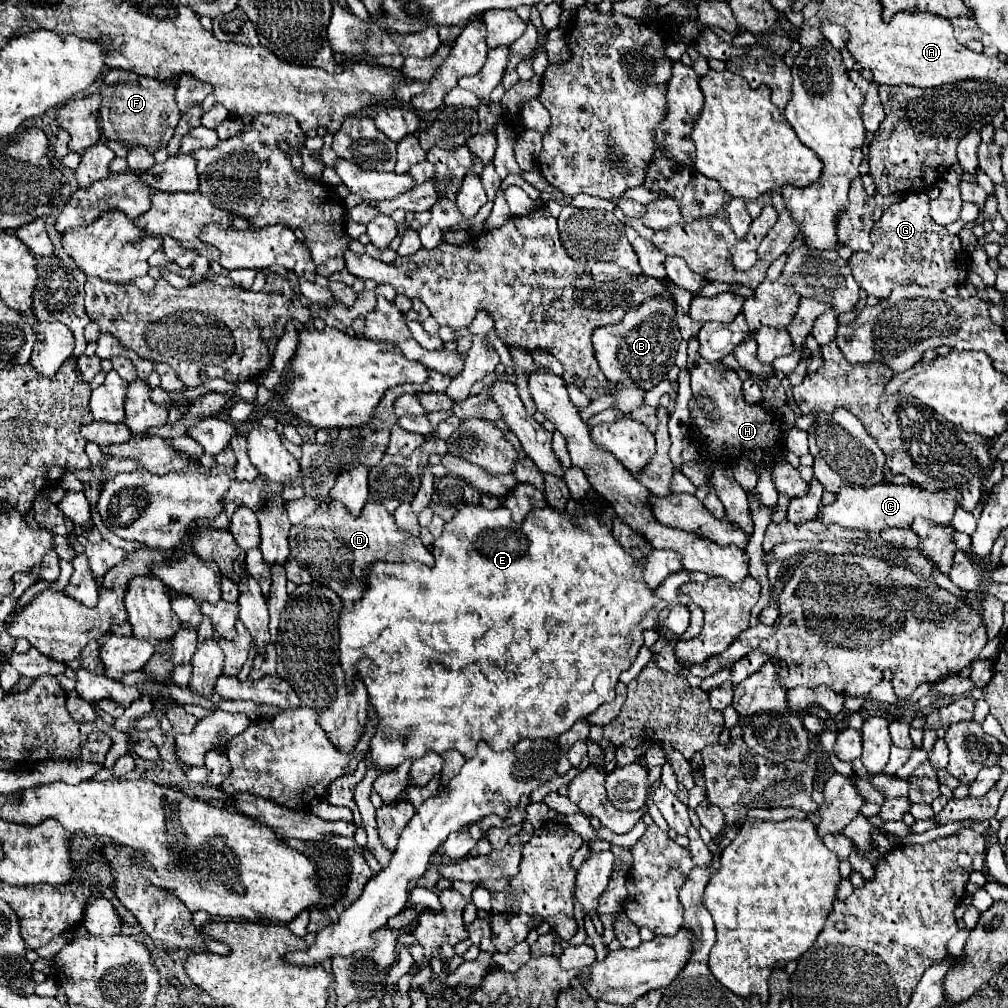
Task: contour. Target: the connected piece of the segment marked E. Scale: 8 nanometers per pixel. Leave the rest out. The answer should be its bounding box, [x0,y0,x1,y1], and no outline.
[339,490,689,768]

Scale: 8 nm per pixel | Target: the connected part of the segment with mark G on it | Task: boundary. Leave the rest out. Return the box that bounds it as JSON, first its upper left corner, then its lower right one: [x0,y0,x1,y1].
[849,192,969,300]

